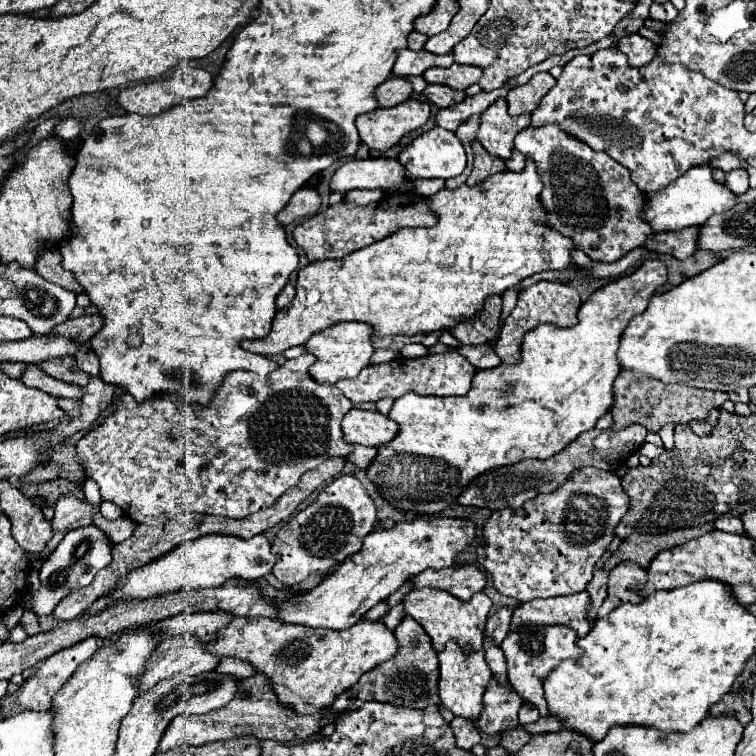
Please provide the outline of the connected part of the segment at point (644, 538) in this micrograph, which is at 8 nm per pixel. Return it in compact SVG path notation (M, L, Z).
M703 524L699 528L683 528L683 530L673 530L673 532L665 532L665 534L631 534L629 538L625 538L621 542L619 550L613 552L613 556L605 562L603 570L611 570L619 562L625 562L625 560L637 562L639 566L647 568L659 552L675 548L687 540L699 538L711 530L715 530L713 524Z

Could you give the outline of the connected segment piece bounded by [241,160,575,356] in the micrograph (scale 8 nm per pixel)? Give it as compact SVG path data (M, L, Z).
M527 160L525 170L519 174L501 172L481 184L475 184L473 188L461 184L457 190L439 190L431 198L431 210L437 214L437 224L433 228L403 228L393 236L355 250L341 260L317 260L301 268L295 286L297 294L291 306L275 314L269 336L259 340L243 340L241 346L263 356L281 354L287 348L305 344L315 332L345 320L371 324L373 338L431 334L451 330L459 322L469 322L483 310L487 296L503 294L507 288L537 272L565 270L571 266L569 252L575 248L573 242L537 222L543 214L547 214L539 202L541 186L537 168L531 160Z

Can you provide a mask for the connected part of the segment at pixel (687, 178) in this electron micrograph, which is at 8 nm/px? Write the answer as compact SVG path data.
M695 166L687 170L681 178L659 190L659 194L647 194L647 206L643 206L641 218L651 222L651 230L667 232L667 230L683 230L689 226L699 226L707 222L713 214L725 212L735 206L735 194L725 184L717 184L711 176L709 166Z

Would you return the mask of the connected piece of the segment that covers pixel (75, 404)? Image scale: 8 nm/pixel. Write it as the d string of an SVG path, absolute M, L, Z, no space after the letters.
M59 398L57 400L57 406L61 408L61 410L65 410L71 418L75 418L75 416L79 416L81 412L81 402L79 400L67 400L67 398Z

